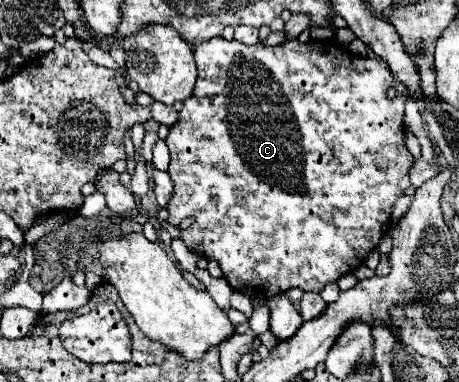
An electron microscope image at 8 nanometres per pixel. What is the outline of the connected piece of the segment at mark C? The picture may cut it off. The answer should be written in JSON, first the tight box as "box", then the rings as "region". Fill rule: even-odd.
{"box":[166,37,414,299],"region":[[[214,37],[214,41],[204,41],[202,45],[196,45],[194,57],[198,63],[196,87],[192,91],[192,97],[184,101],[180,119],[176,125],[170,127],[170,135],[166,139],[172,155],[168,173],[174,181],[174,197],[168,205],[168,223],[178,227],[184,219],[192,219],[192,223],[182,229],[182,241],[186,243],[186,247],[200,257],[216,259],[234,291],[260,299],[274,297],[292,287],[318,293],[326,283],[338,281],[338,277],[360,267],[368,253],[376,249],[380,239],[388,233],[392,207],[404,195],[404,189],[410,187],[408,171],[414,163],[414,157],[404,145],[402,117],[408,91],[404,85],[394,81],[394,75],[390,73],[386,61],[376,57],[354,57],[354,53],[342,49],[342,45],[334,45],[334,41],[298,43],[294,39],[276,47],[264,47],[262,43],[246,47],[238,41],[226,41],[222,37]],[[390,87],[400,91],[394,99],[388,97]]]}

